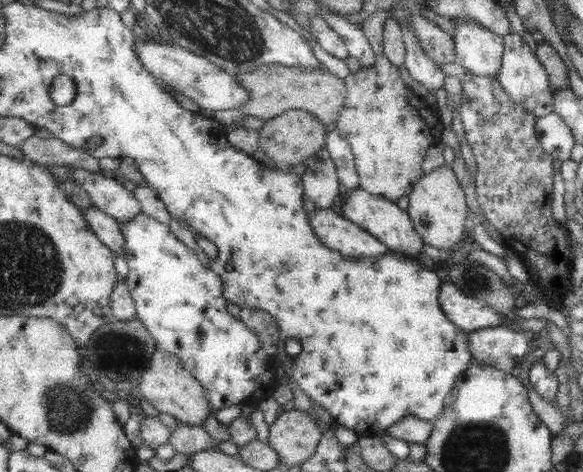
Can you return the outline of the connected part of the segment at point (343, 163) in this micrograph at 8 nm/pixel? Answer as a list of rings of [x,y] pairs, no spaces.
[[[334,127],[328,129],[326,149],[331,153],[338,178],[347,190],[360,188],[360,174],[357,171],[356,156],[352,151],[352,144]]]

